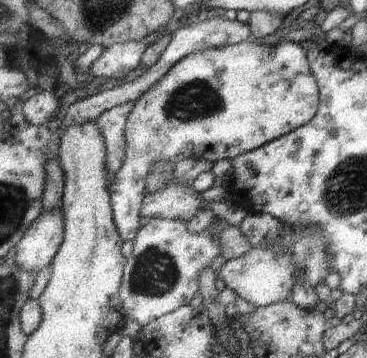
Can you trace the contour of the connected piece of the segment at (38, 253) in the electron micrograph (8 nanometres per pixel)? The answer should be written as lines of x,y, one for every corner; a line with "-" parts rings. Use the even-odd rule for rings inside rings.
62,208
43,211
16,246
19,263
38,274
43,268
50,267
63,247
66,226

